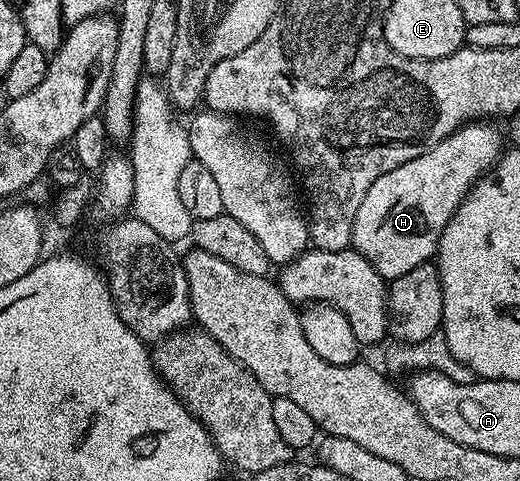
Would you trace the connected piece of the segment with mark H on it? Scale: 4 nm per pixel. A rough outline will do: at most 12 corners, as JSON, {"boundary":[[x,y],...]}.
{"boundary":[[467,124],[384,172],[353,249],[393,280],[437,255],[470,187],[504,153]]}

